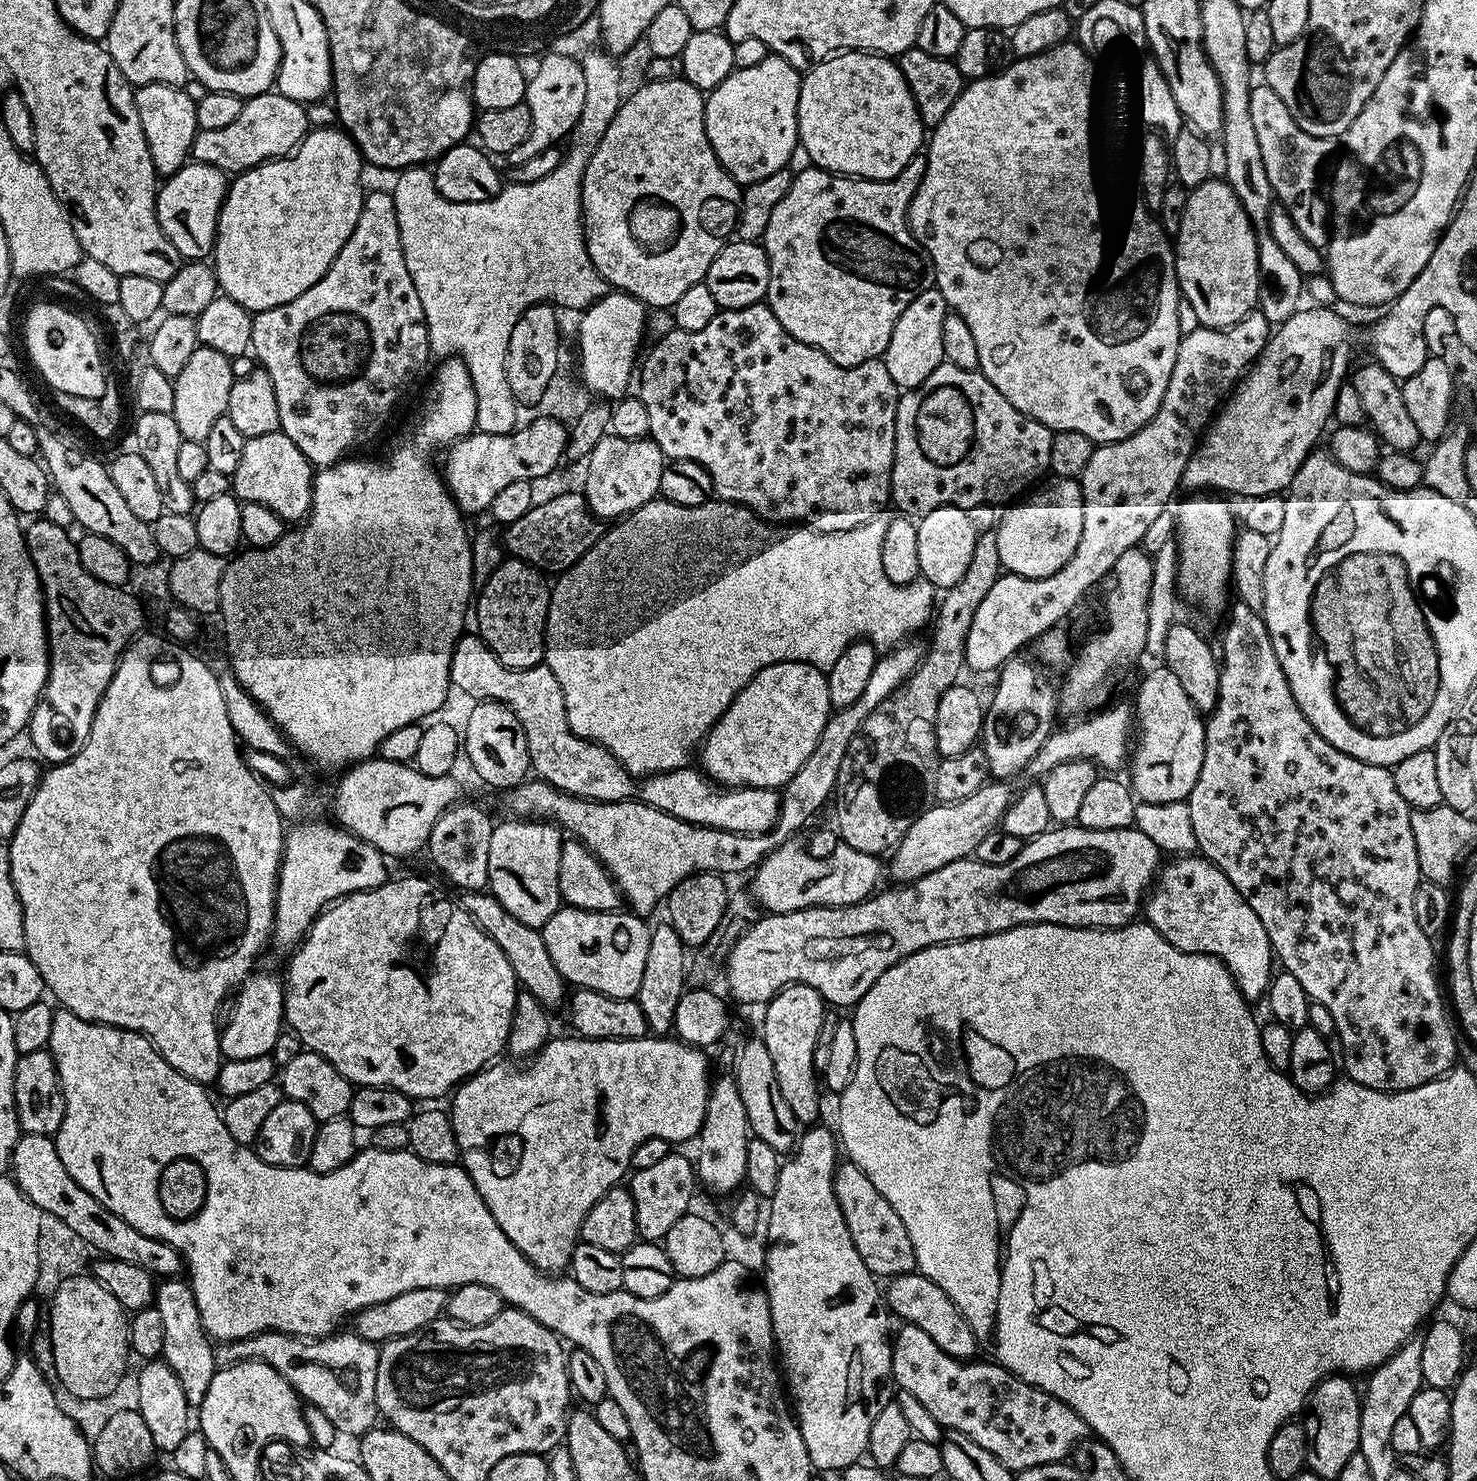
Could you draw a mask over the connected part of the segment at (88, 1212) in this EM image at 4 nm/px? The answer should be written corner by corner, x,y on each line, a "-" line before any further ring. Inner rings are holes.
23,1133
12,1151
10,1175
22,1194
26,1194
30,1202
34,1202
34,1206
38,1206
41,1212
49,1212
66,1222
67,1226
85,1240
90,1249
100,1251
101,1257
130,1262
130,1266
142,1266
142,1270
152,1273
156,1278
176,1278
185,1271
184,1257
174,1246
170,1246
170,1242
162,1242
134,1230
130,1222
106,1210
106,1206
102,1206
102,1202
98,1202
94,1194
86,1194
86,1190
82,1190
82,1186
78,1186
78,1182
70,1178
66,1166
62,1166
62,1158
58,1158
53,1137

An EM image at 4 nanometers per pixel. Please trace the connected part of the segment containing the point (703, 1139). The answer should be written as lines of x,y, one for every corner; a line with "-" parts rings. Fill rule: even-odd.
735,1075
720,1076
717,1080
715,1077
710,1084
706,1114
700,1127
700,1149
694,1155
699,1183
703,1187
705,1184
712,1192
735,1193
746,1181
746,1146
749,1139
746,1105
742,1102
742,1094
738,1094

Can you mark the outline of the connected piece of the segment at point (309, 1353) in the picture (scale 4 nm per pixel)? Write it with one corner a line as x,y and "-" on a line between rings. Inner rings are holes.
337,1331
330,1336
295,1336
289,1332
259,1332
245,1340
229,1340
216,1348
217,1365
257,1360
274,1366
300,1395
301,1401
322,1410
337,1433
353,1438
365,1436
377,1427
376,1383
381,1345
357,1336
355,1331

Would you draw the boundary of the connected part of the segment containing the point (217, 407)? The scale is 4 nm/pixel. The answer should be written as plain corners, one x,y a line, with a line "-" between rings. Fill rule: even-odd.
197,346
186,366
182,366
182,374
172,381
174,386
174,410
171,412
174,422
178,422
178,430
186,440
204,441
210,434
210,426
218,422
218,418
226,415
230,402
230,386
233,377
231,359
226,354
218,354
218,350
210,350

